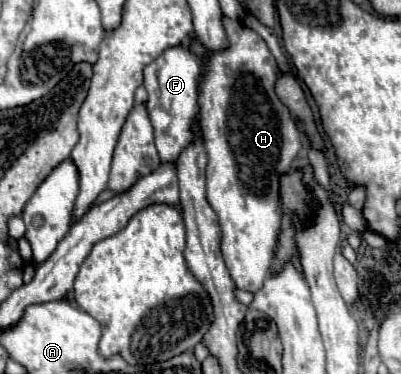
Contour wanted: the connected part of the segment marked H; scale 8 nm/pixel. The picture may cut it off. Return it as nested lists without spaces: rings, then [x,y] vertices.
[[[224,18],[224,28],[228,32],[230,48],[218,52],[210,58],[208,72],[200,84],[200,128],[208,152],[206,168],[206,190],[212,210],[218,214],[222,228],[222,256],[230,270],[230,276],[240,290],[258,292],[266,274],[274,266],[278,238],[282,232],[282,198],[280,198],[280,178],[290,172],[294,156],[302,148],[302,136],[292,118],[290,110],[278,100],[274,84],[280,78],[274,56],[270,54],[266,42],[240,20]]]

